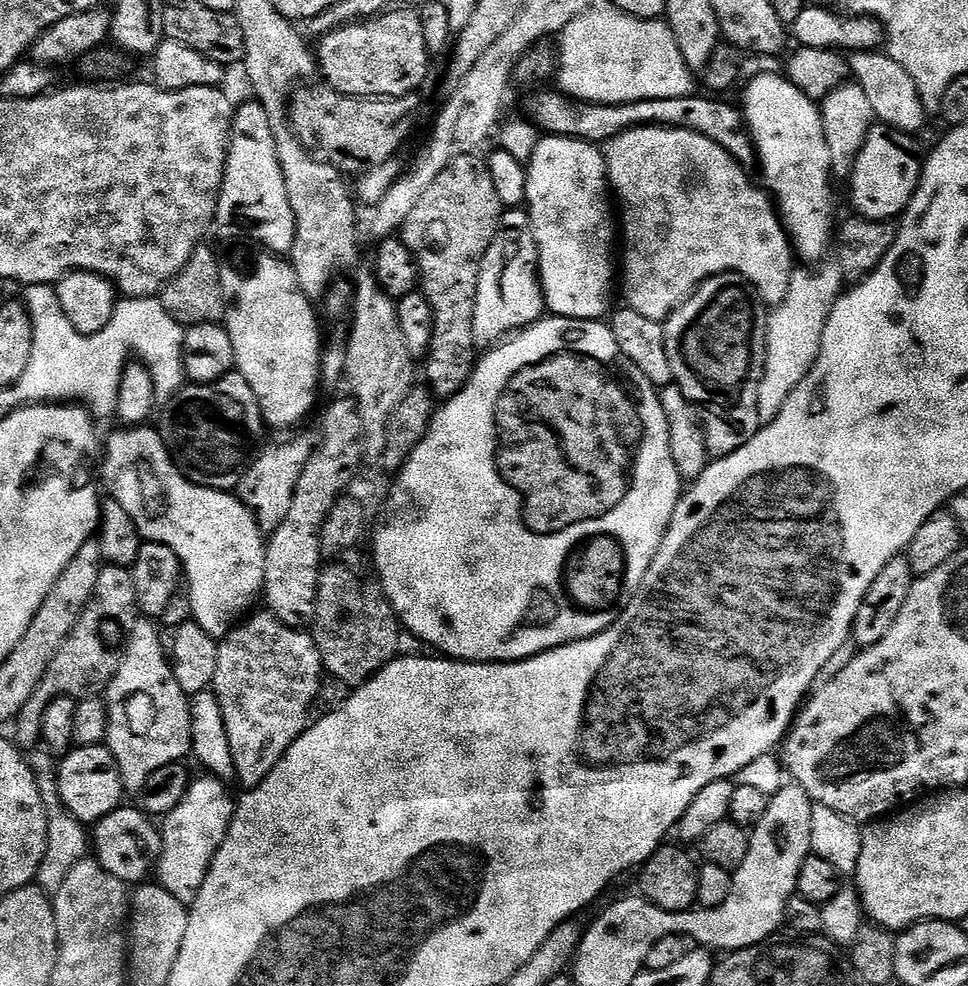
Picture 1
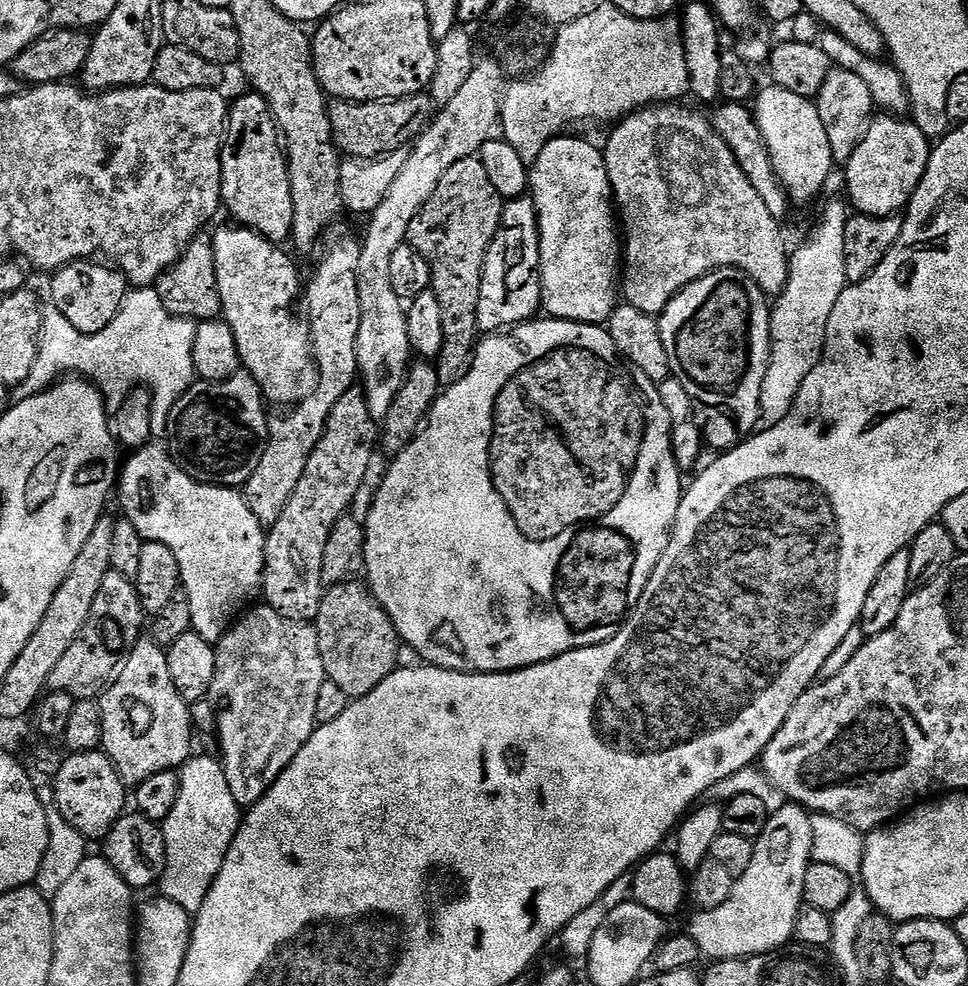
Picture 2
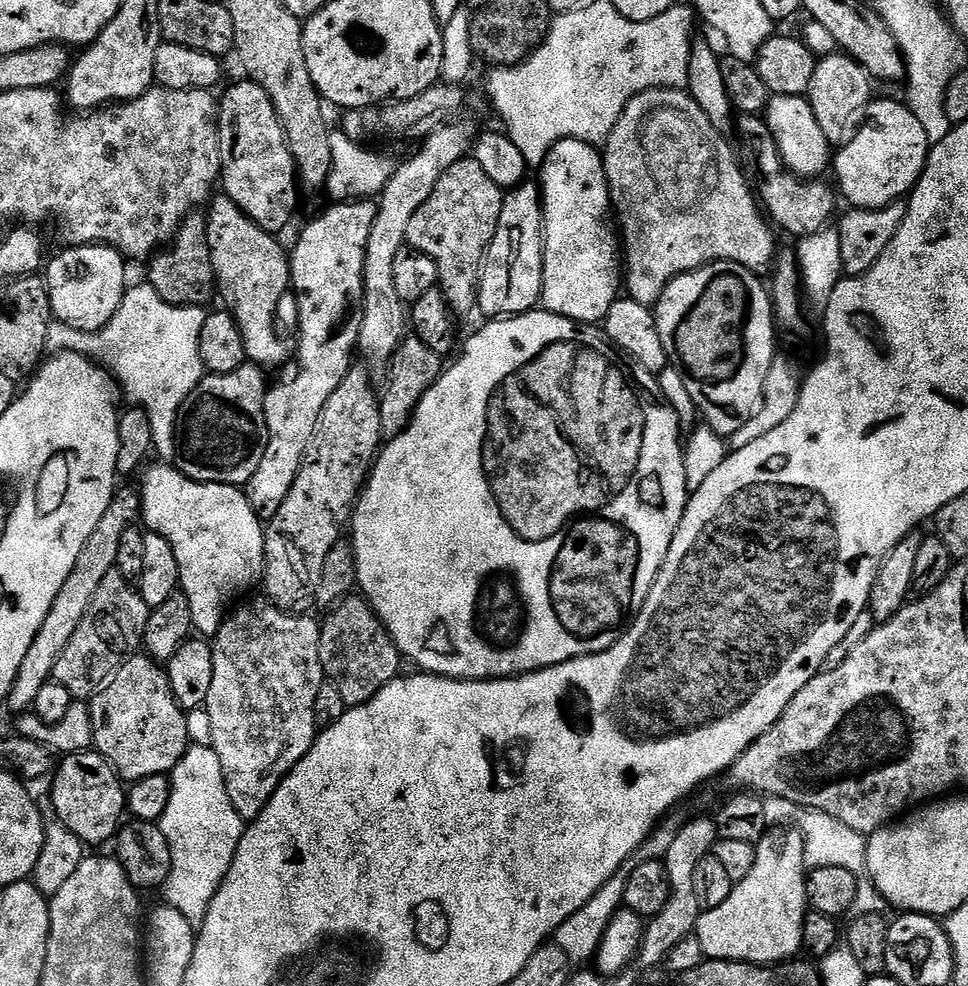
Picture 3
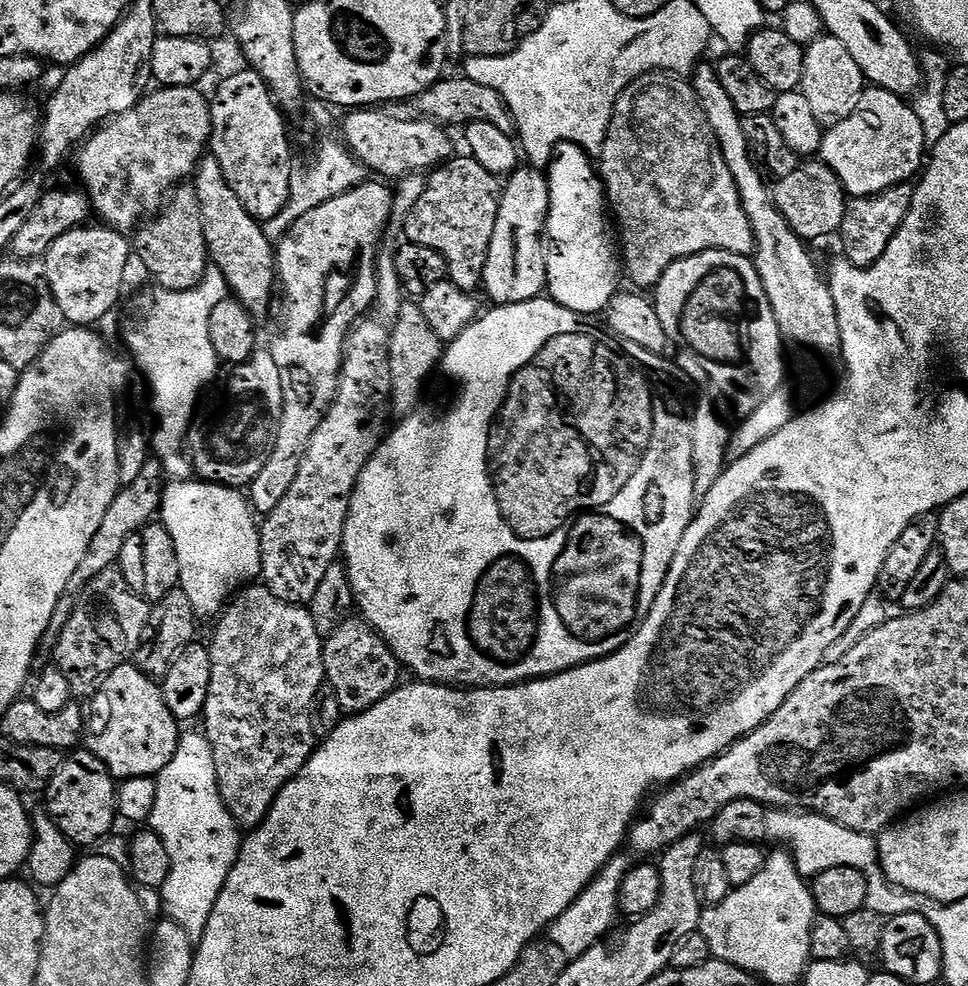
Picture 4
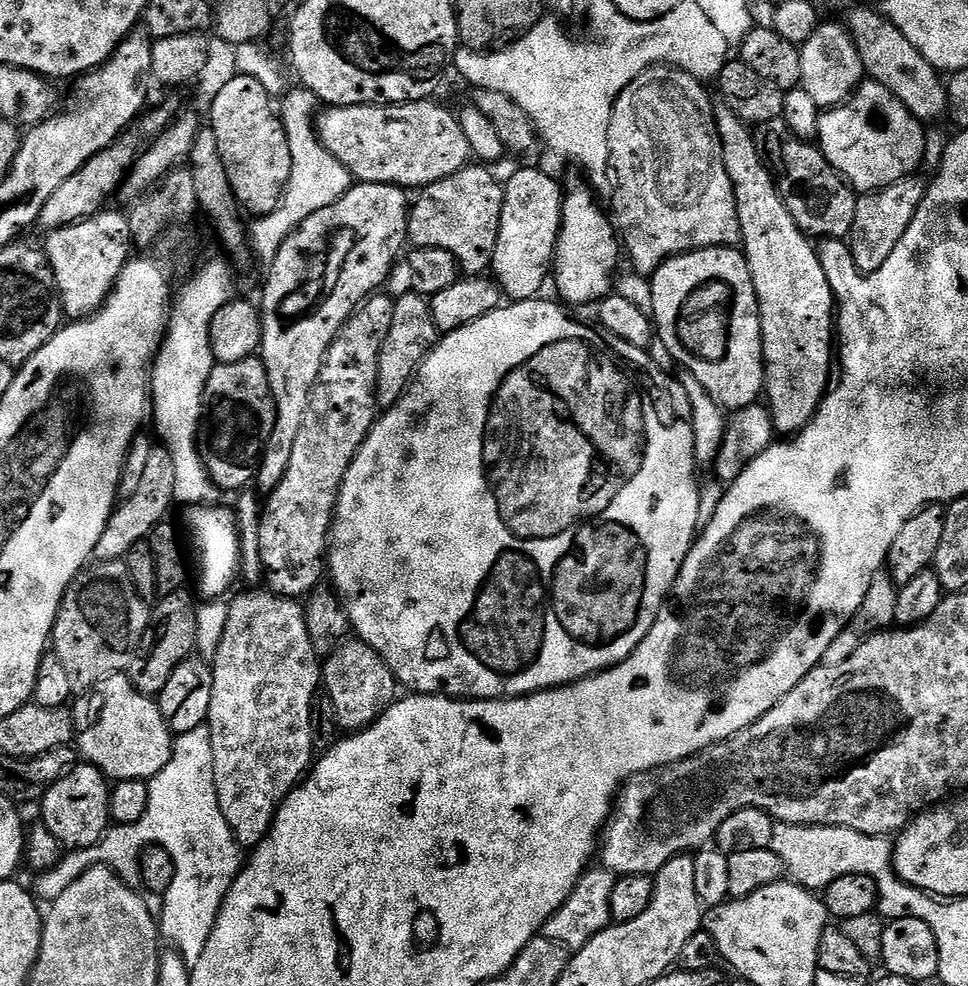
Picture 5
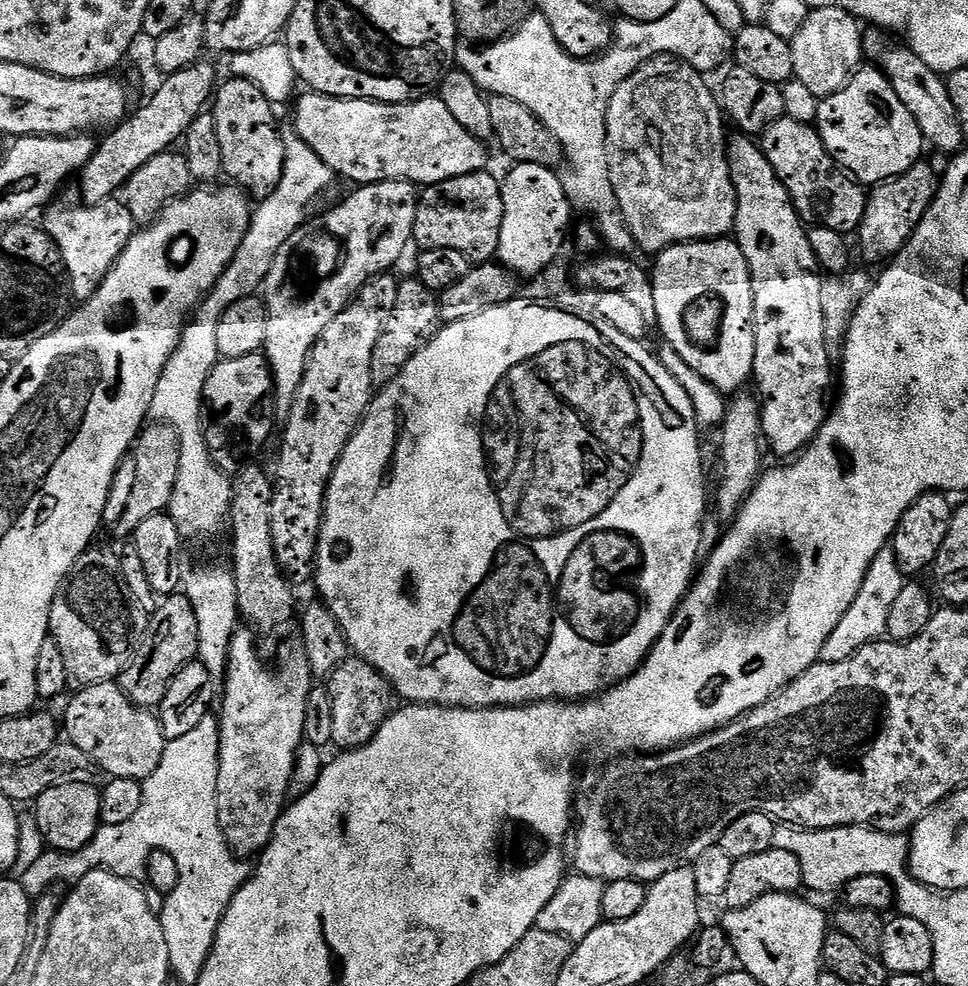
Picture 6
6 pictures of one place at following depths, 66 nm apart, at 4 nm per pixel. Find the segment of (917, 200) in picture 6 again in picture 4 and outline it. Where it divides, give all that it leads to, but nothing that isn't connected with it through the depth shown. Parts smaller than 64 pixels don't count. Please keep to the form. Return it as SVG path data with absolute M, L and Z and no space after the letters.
M911 183L895 184L893 188L882 190L877 196L851 197L838 233L838 241L840 240L841 246L844 247L843 259L859 268L868 268L874 262L878 262L878 258L886 254L886 246L890 246L890 238L898 234L913 198L914 187Z

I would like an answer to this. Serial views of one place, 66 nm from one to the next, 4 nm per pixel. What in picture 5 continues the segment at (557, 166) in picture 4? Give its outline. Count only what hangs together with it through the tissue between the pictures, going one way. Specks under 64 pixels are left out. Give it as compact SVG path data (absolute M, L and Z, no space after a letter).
M579 175L576 176L569 178L568 188L566 184L554 257L554 280L556 276L556 288L561 296L559 299L569 305L592 300L599 302L609 295L617 275L616 263L620 256L622 260L622 244L609 213L600 209L596 201L597 193Z

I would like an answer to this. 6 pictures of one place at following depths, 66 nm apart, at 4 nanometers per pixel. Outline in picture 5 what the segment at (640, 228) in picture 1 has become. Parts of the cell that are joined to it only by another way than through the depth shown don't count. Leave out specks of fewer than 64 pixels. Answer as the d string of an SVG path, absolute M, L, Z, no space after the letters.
M653 66L647 68L616 100L616 105L610 118L608 131L608 177L612 183L610 199L612 199L611 215L615 227L622 237L622 248L632 259L631 266L641 276L651 277L672 256L680 256L683 252L695 252L697 248L718 248L721 246L736 246L741 243L740 223L738 222L738 206L734 186L730 182L730 174L726 174L726 162L722 158L722 142L718 138L718 126L714 118L714 100L708 97L708 92L701 81L696 80L688 72L675 66Z

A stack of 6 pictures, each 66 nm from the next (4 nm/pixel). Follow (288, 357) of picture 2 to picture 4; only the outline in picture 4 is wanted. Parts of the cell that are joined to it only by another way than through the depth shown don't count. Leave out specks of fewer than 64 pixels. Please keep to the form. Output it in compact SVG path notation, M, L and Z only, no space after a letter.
M206 154L200 159L194 173L194 187L198 194L198 206L202 206L202 222L206 230L206 246L208 247L208 259L222 274L228 283L228 291L235 299L240 301L246 310L253 314L264 312L268 303L272 300L272 287L275 289L278 284L276 274L276 249L273 241L265 234L261 221L254 219L238 202L238 194L230 190L230 182L226 182L226 174L222 174L222 166L218 166L218 158Z

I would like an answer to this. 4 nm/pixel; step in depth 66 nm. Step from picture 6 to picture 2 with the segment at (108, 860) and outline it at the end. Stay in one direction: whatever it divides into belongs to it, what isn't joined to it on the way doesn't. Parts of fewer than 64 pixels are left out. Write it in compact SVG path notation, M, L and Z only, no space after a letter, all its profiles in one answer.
M193 755L179 769L178 802L174 802L174 810L170 810L162 822L166 866L160 875L158 888L167 900L178 902L178 906L190 914L200 912L242 819L241 806L234 802L234 794L230 794L230 782L226 782L223 763L212 756Z

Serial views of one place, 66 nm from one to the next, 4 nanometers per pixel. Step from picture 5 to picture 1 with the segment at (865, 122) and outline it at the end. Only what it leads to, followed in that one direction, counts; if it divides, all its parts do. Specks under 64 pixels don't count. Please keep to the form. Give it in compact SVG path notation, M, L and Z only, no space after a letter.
M877 123L870 131L862 150L852 168L850 185L852 184L852 204L856 207L855 215L866 220L895 221L904 215L908 203L914 198L916 187L920 185L920 175L924 169L924 160L920 148L915 144L913 137L897 128L890 128L887 124Z

